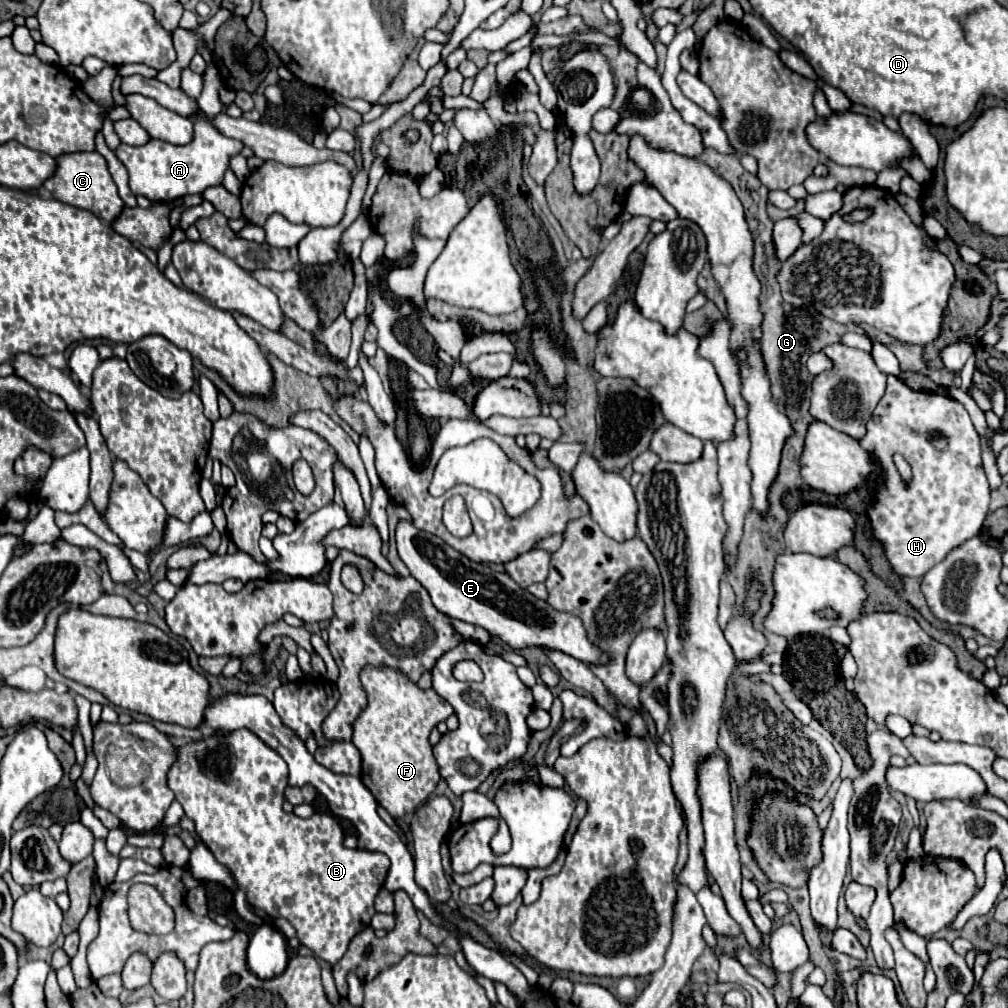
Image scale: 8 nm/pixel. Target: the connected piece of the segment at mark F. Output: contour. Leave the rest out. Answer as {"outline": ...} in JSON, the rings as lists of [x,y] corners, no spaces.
{"outline":[[[366,666],[360,680],[368,694],[368,708],[354,722],[352,744],[362,754],[362,782],[380,806],[394,818],[402,818],[422,806],[440,780],[428,736],[454,710],[434,690],[420,690],[394,668]]]}

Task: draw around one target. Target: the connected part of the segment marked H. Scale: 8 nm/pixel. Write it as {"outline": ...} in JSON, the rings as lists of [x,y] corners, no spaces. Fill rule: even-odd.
{"outline":[[[888,376],[886,392],[866,422],[866,434],[858,442],[870,454],[870,460],[882,466],[882,472],[886,476],[884,482],[874,492],[874,498],[868,506],[868,518],[874,538],[882,544],[886,560],[900,578],[924,576],[930,568],[942,562],[954,548],[962,546],[966,540],[980,534],[982,522],[988,514],[990,486],[982,468],[978,432],[966,408],[958,400],[938,392],[912,390],[900,378]],[[936,436],[942,436],[948,442],[944,450],[938,450],[934,446]],[[894,452],[900,452],[912,468],[912,478],[908,482],[902,480],[892,462]]]}

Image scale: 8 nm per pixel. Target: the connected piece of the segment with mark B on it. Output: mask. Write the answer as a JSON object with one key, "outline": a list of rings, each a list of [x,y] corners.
{"outline":[[[250,730],[212,734],[204,740],[180,746],[176,752],[178,760],[168,772],[168,786],[182,804],[186,816],[194,822],[198,838],[208,846],[214,858],[230,870],[238,888],[246,894],[248,904],[268,916],[286,918],[296,928],[298,940],[318,958],[334,966],[348,950],[352,936],[368,928],[376,914],[374,898],[388,874],[388,856],[382,852],[346,848],[342,844],[344,832],[330,814],[314,814],[306,820],[296,814],[286,814],[282,804],[288,766],[278,752]]]}

